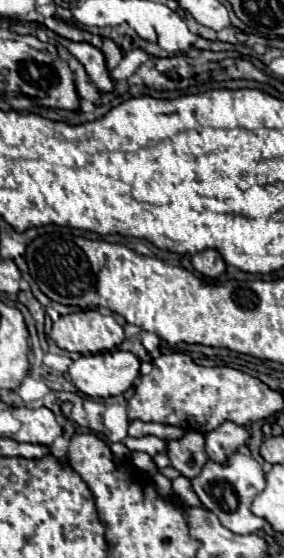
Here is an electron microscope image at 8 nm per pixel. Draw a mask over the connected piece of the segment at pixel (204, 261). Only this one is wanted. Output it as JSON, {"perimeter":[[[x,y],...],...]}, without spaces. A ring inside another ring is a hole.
{"perimeter":[[[202,250],[202,252],[194,254],[192,264],[200,274],[204,274],[208,278],[216,278],[226,270],[226,262],[216,250]]]}

